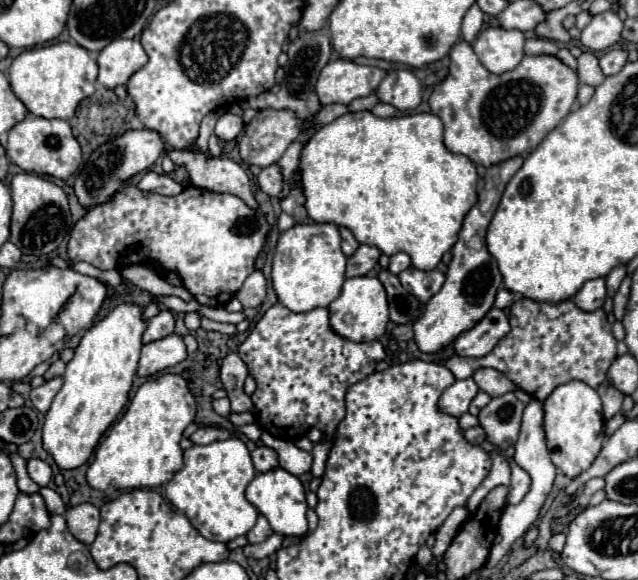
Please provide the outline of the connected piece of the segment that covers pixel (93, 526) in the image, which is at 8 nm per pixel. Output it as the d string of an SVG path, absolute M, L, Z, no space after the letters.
M80 504L66 512L66 524L72 536L86 546L90 546L96 538L98 524L100 524L100 510L92 504Z

